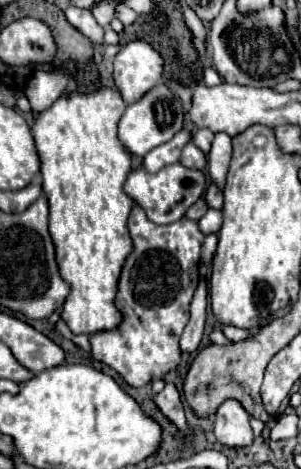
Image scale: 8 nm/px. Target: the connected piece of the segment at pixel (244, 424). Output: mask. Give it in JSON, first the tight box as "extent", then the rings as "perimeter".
{"extent":[215,398,253,448],"perimeter":[[[227,398],[215,412],[215,428],[217,440],[225,446],[239,448],[247,446],[253,440],[253,430],[249,426],[249,414],[235,398]]]}

